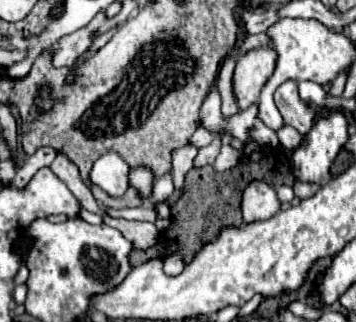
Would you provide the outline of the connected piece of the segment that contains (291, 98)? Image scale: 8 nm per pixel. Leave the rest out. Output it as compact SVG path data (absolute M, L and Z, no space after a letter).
M288 80L288 82L280 84L274 92L274 102L286 124L296 128L300 134L310 132L310 128L314 124L316 108L314 106L306 108L306 102L296 92L296 82Z

